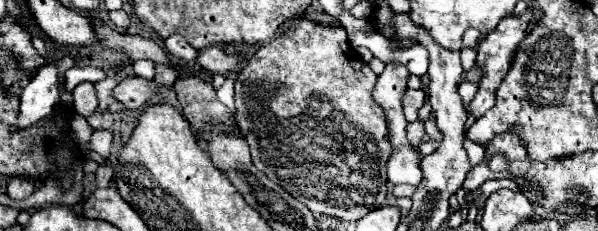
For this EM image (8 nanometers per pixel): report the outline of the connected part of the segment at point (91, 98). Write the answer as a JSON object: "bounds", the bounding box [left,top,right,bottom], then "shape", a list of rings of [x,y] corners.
{"bounds":[74,82,96,116],"shape":[[[80,82],[74,90],[74,110],[80,116],[90,116],[96,110],[96,94],[94,94],[94,86],[90,82]]]}

